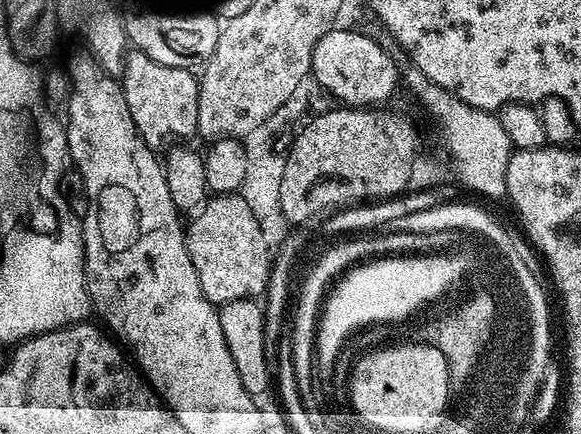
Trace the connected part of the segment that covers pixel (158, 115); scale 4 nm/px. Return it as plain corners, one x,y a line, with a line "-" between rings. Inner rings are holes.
138,51
128,54
127,65
127,72
121,84
139,134
143,136
149,148
162,151
173,148
178,141
183,141
186,137
194,138
198,131
200,78
184,69
165,67
149,59
149,55

